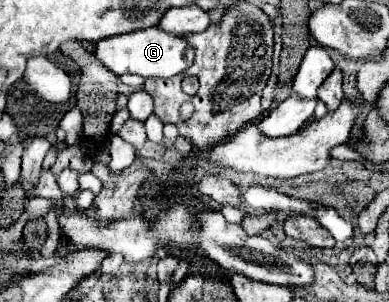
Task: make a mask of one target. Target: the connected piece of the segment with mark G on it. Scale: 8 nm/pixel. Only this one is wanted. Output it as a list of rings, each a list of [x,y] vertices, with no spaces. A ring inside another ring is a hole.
[[[158,28],[134,30],[134,32],[128,32],[128,34],[118,34],[118,36],[100,40],[96,44],[94,54],[108,70],[112,70],[118,76],[122,76],[122,74],[138,74],[138,76],[144,76],[144,78],[150,78],[150,76],[170,78],[174,74],[184,72],[194,60],[194,50],[192,50],[192,46],[186,44],[184,38],[166,34],[166,32],[158,30]]]

